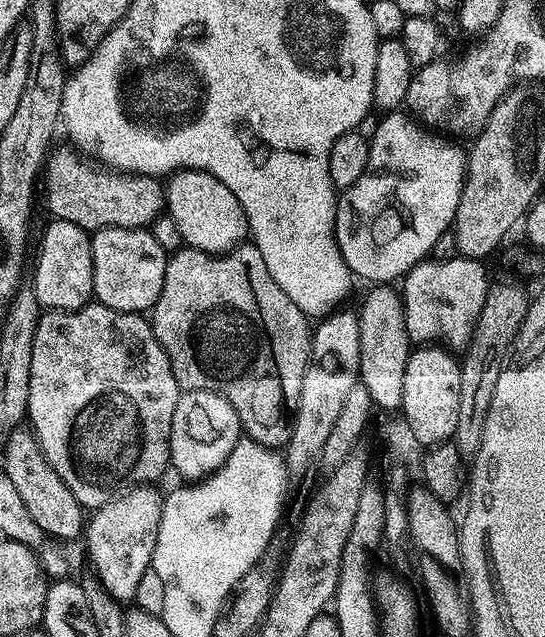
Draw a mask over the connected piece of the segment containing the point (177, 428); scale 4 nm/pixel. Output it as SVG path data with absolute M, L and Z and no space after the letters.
M186 390L181 399L175 404L175 416L171 420L171 448L169 449L169 460L172 469L178 470L185 480L201 480L215 473L227 456L235 448L235 444L243 436L241 421L233 407L217 390Z

